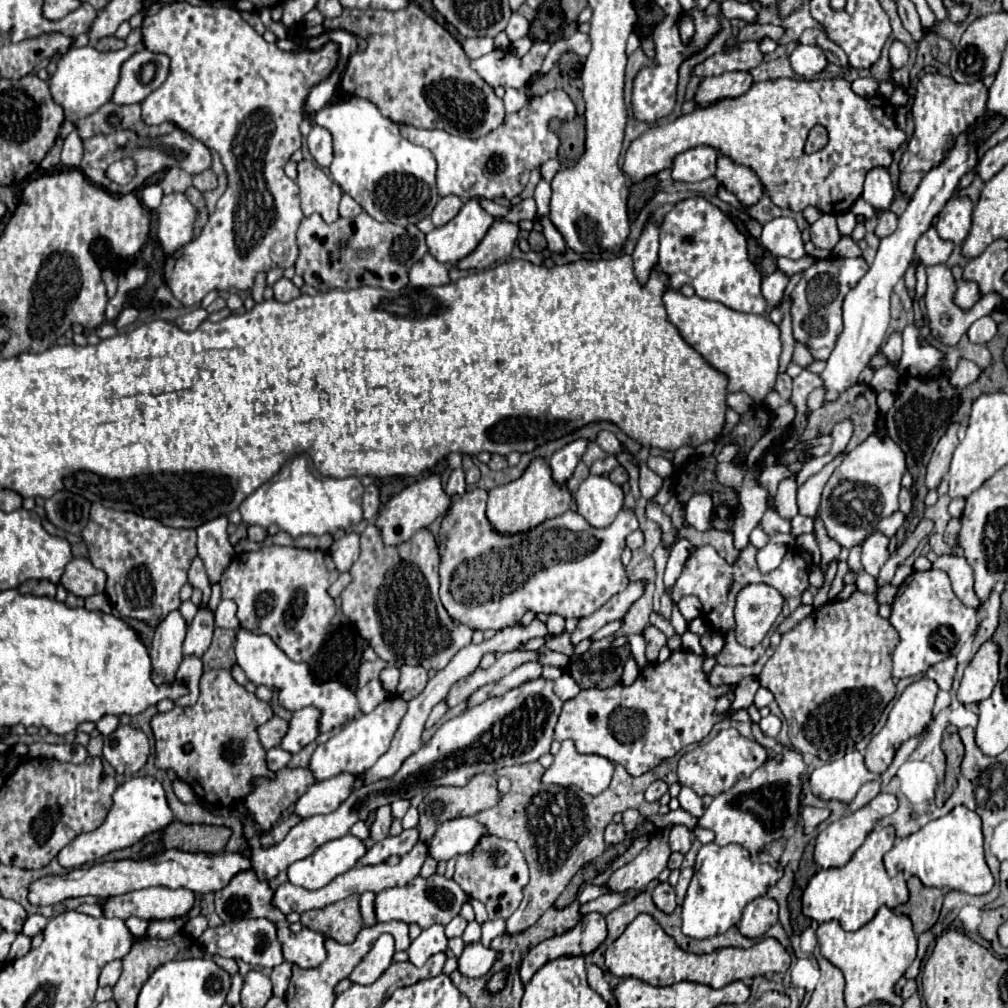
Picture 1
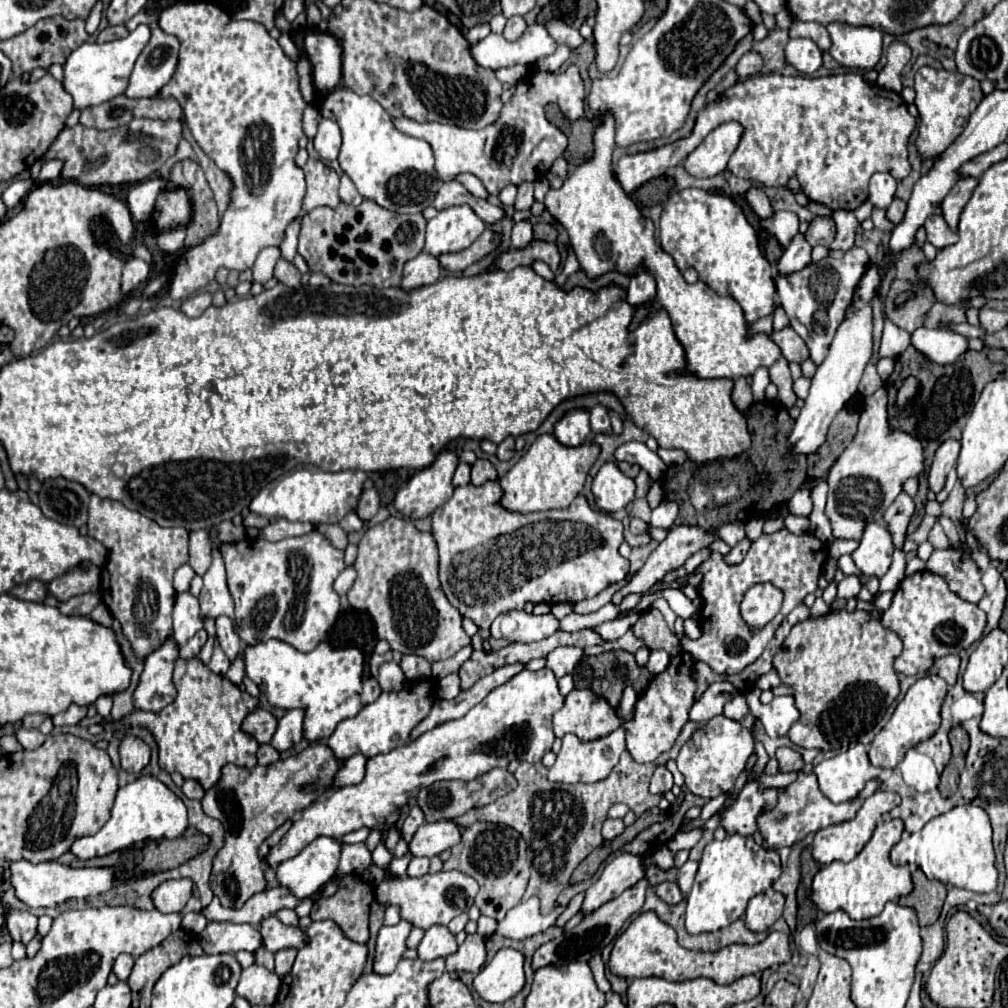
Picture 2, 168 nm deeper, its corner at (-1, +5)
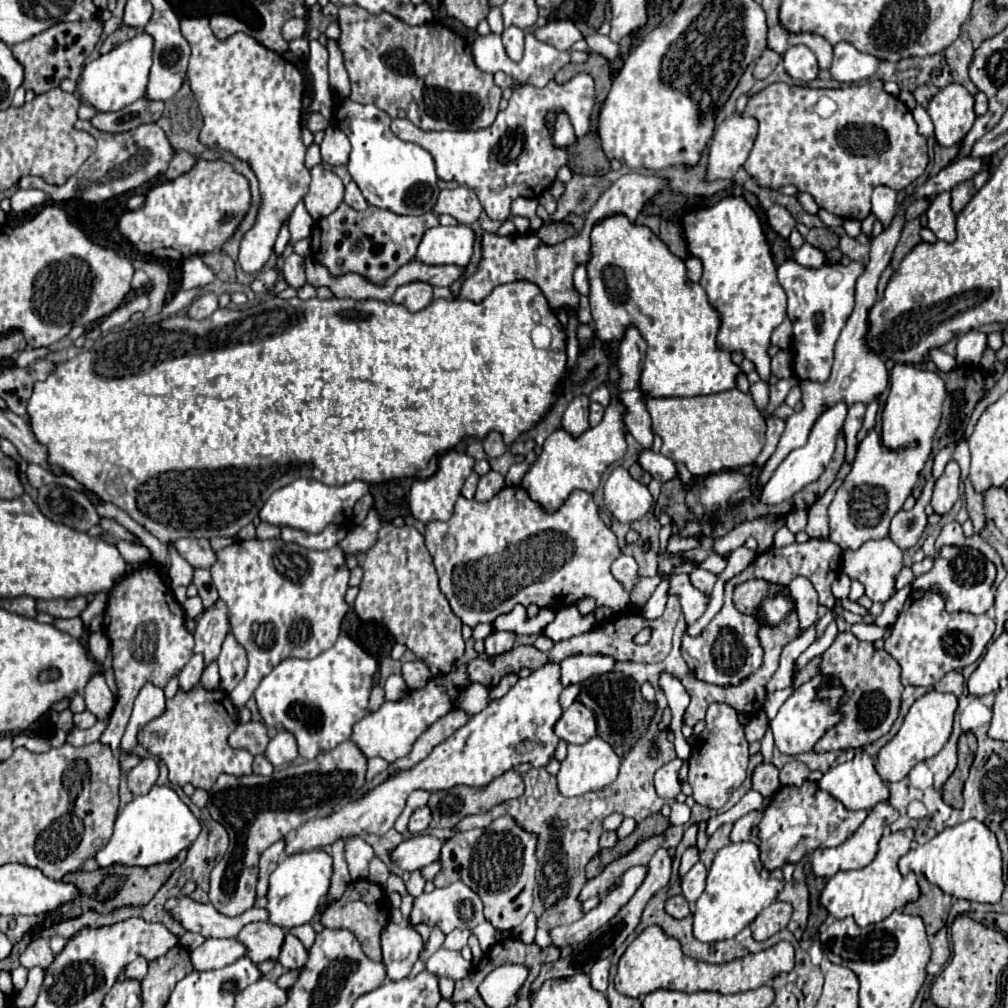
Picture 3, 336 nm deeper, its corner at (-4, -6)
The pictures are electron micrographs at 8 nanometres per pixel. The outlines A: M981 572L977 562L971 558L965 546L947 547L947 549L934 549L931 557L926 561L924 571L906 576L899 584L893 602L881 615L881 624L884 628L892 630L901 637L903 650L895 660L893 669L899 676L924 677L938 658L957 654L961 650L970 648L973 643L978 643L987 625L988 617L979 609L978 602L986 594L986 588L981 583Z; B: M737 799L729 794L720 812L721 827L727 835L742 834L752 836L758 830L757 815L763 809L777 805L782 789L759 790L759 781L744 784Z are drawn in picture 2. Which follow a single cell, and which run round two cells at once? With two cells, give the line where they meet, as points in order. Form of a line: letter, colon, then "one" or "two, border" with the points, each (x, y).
A: two, border (924, 571), (936, 573), (952, 591), (963, 599), (976, 603)
B: one

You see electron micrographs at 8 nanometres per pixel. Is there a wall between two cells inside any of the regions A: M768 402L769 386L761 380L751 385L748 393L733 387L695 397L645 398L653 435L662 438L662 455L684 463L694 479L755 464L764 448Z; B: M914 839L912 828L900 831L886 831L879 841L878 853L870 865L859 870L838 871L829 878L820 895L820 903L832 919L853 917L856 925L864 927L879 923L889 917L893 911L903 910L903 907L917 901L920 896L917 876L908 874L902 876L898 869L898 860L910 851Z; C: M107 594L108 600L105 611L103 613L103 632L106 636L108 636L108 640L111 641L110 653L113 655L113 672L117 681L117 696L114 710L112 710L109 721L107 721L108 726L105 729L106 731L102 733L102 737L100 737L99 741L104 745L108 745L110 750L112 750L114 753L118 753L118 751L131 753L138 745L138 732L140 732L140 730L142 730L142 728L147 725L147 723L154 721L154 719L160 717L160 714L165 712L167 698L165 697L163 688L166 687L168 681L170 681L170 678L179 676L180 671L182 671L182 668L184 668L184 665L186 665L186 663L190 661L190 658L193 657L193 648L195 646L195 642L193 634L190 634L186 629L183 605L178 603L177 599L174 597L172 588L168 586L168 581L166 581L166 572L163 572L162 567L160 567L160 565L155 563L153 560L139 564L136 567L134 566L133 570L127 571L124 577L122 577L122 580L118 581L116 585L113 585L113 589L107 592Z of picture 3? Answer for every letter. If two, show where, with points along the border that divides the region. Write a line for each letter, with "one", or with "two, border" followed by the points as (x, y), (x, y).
A: two, border (749, 391), (753, 404), (765, 415)
B: one
C: two, border (162, 688), (149, 682), (137, 693), (132, 704), (128, 722), (120, 739), (120, 750)

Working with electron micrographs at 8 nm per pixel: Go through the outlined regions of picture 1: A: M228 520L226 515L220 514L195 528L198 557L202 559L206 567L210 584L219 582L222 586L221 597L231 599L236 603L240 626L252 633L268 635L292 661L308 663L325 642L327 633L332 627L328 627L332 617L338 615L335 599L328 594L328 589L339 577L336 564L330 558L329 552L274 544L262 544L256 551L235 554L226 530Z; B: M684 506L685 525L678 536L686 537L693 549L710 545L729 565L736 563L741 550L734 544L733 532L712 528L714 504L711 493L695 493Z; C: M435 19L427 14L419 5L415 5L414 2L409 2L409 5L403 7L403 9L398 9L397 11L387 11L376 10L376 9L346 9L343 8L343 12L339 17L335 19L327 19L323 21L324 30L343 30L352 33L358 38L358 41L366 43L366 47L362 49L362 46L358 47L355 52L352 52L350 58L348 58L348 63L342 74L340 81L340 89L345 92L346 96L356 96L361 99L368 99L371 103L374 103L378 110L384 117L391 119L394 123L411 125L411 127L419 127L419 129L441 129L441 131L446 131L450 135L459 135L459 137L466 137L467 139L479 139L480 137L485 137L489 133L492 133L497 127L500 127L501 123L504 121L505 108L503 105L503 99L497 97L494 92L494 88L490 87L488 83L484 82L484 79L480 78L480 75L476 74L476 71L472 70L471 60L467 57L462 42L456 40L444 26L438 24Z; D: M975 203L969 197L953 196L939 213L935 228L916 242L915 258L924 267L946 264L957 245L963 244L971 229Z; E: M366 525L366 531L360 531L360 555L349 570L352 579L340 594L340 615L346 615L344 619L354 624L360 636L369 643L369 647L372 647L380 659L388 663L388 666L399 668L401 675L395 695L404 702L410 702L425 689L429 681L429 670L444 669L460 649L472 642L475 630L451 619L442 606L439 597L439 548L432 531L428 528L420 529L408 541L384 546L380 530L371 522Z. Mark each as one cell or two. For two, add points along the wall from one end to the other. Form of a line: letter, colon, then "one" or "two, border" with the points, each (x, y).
A: two, border (235, 554), (218, 579), (219, 581)
B: two, border (685, 525), (693, 526), (702, 531), (709, 528), (712, 529)
C: one
D: two, border (935, 228), (934, 230), (941, 238), (955, 245)
E: two, border (400, 668), (405, 663), (411, 665), (419, 664), (428, 670)

